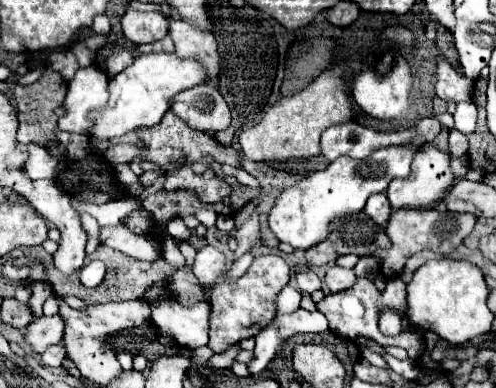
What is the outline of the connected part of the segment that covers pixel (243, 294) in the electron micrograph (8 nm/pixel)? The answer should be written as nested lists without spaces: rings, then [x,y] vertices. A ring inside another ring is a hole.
[[[279,255],[255,257],[251,267],[237,281],[219,281],[211,293],[211,333],[209,349],[223,353],[241,339],[255,337],[275,317],[277,293],[289,283],[289,265]]]

